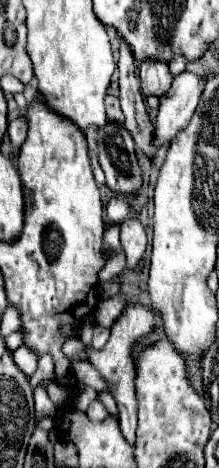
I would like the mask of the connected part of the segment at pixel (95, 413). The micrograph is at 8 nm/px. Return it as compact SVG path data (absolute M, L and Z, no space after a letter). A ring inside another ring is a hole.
M96 398L90 406L88 406L88 410L86 410L86 416L90 418L90 420L94 420L94 422L100 422L100 420L106 420L106 416L108 416L108 410L104 408L104 404Z

